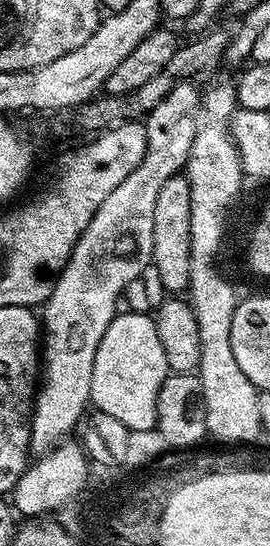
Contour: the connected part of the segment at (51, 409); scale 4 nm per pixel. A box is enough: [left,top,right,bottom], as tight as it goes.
[30,81,200,456]

